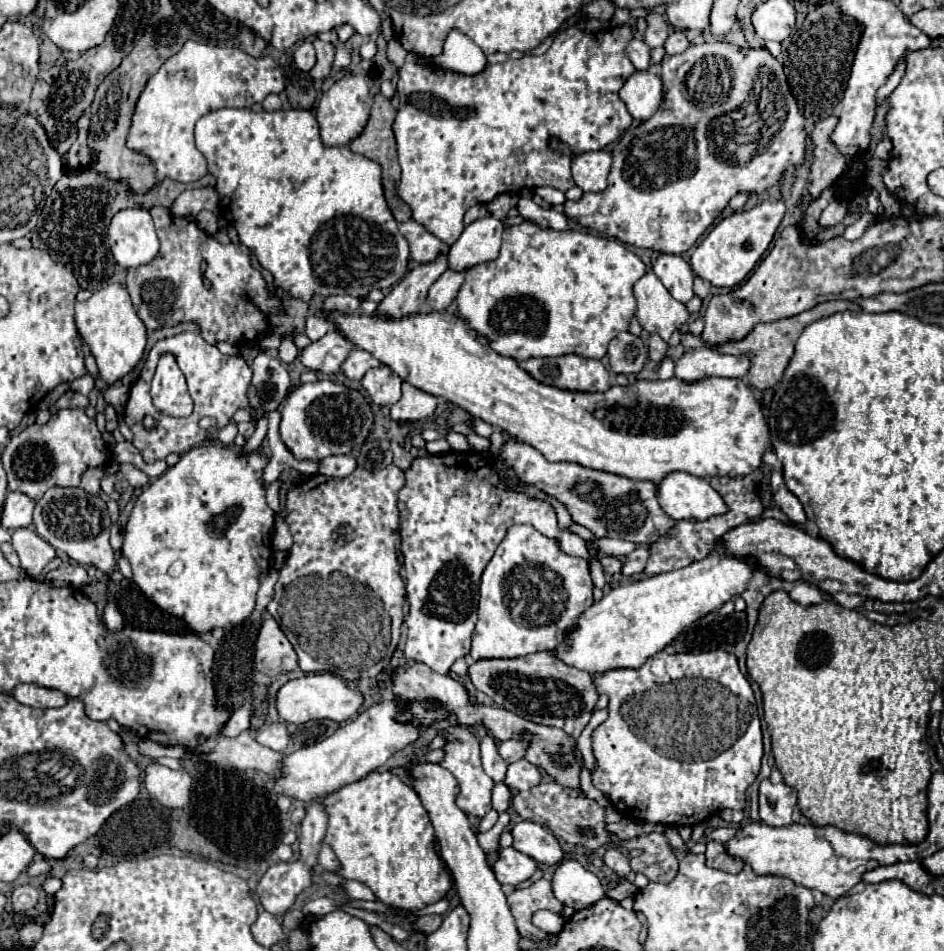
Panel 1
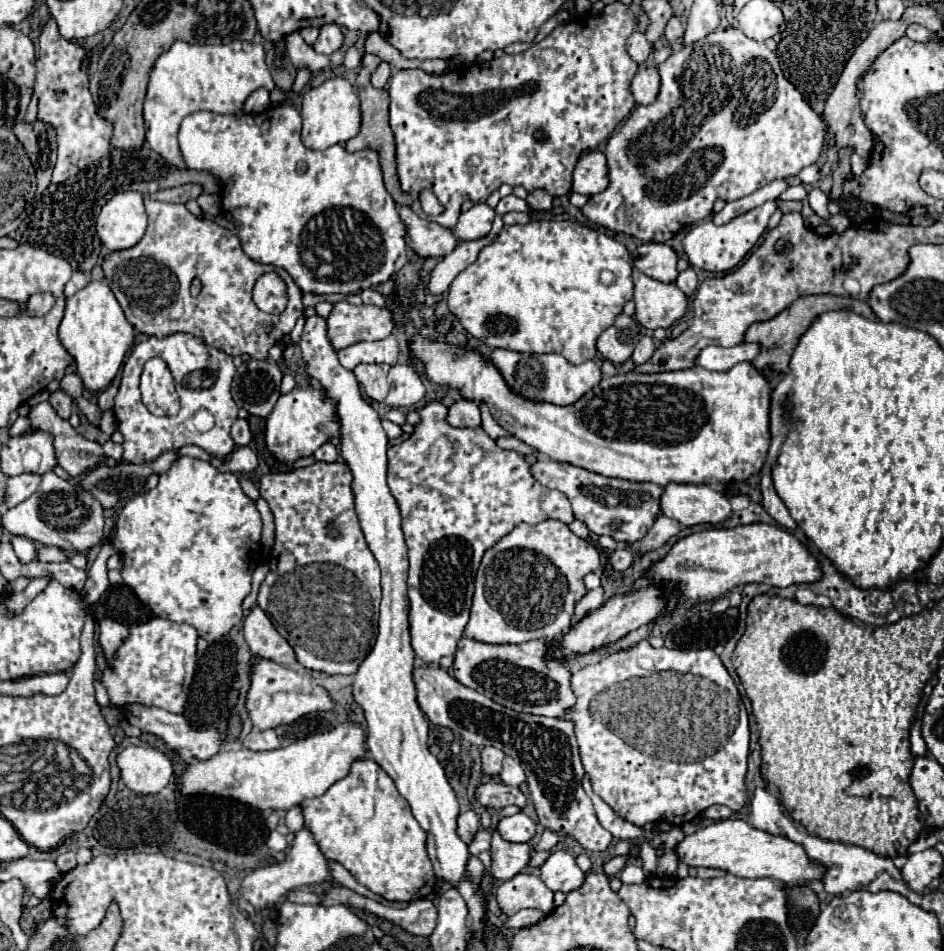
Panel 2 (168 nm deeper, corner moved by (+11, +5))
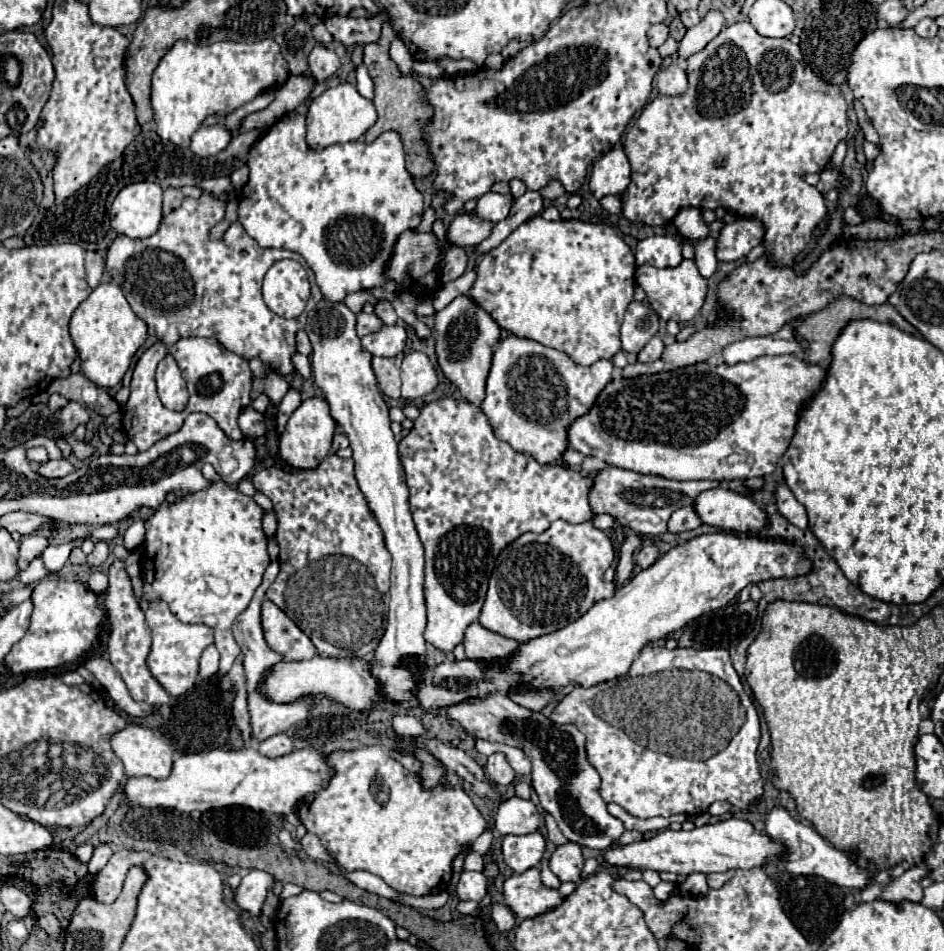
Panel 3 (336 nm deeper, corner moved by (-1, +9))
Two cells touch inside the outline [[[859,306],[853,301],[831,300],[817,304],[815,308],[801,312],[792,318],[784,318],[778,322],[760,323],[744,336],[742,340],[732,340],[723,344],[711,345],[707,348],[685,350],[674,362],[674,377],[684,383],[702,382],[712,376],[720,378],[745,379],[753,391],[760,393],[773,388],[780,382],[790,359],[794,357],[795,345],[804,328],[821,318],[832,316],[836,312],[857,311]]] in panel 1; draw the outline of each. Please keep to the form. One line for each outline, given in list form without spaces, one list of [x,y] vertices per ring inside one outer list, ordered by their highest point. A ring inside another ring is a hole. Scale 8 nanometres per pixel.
[[[831,300],[823,302],[817,304],[815,308],[792,316],[792,318],[784,318],[784,320],[778,320],[778,322],[756,324],[754,329],[747,336],[744,336],[742,340],[732,340],[723,342],[723,344],[711,345],[710,347],[722,354],[747,356],[750,359],[750,366],[745,376],[745,381],[748,386],[752,387],[754,392],[760,393],[775,387],[780,382],[790,359],[794,357],[796,341],[806,326],[817,322],[821,318],[832,316],[836,312],[857,311],[858,309],[859,306],[853,301]]]
[[[711,347],[685,350],[674,362],[674,377],[684,383],[702,382],[712,376],[745,379],[750,366],[747,356],[722,354]]]

